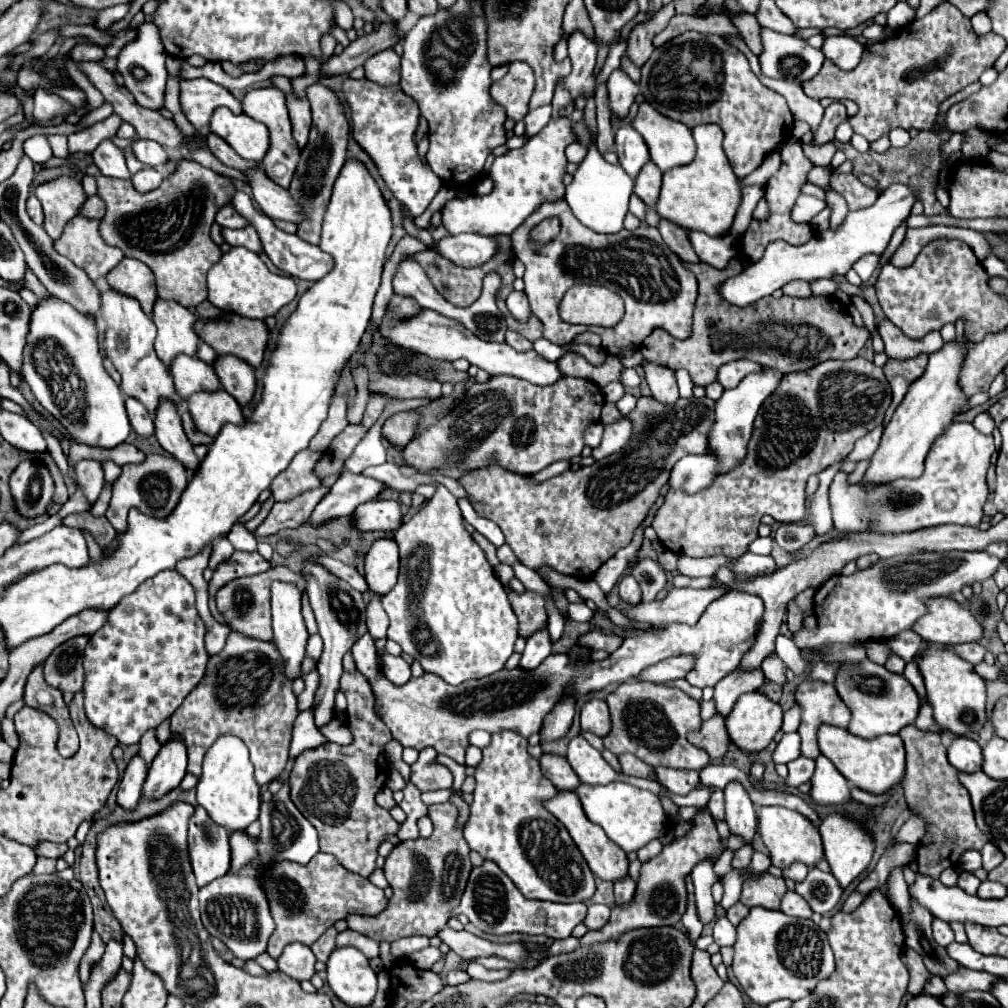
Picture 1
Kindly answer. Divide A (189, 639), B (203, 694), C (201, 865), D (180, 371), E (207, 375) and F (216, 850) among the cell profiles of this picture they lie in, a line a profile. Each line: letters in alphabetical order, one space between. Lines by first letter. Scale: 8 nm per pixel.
A
B
C F
D E

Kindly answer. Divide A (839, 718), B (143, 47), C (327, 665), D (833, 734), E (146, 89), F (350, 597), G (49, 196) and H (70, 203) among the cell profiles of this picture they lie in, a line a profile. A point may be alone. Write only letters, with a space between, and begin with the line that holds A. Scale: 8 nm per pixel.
A
B E
C F
D
G H

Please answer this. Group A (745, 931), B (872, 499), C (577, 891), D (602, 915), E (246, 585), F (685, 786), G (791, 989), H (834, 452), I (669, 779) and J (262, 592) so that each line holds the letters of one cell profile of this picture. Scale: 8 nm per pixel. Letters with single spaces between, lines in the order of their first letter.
A G
B
C
D
E J
F I
H

